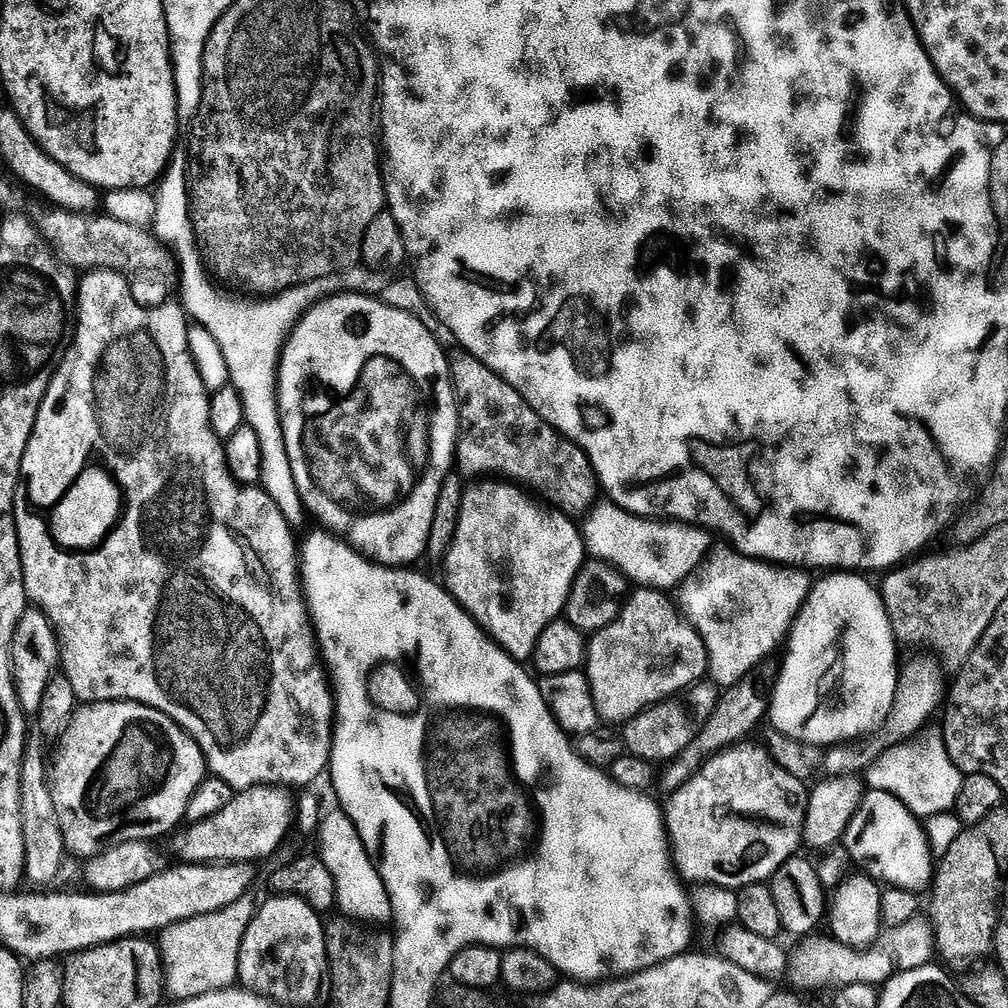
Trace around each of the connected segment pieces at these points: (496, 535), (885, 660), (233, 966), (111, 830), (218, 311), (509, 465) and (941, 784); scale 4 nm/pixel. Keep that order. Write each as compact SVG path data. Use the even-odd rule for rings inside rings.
M508 482L473 484L476 485L464 492L456 537L446 553L446 588L452 599L513 660L528 662L531 661L542 630L561 619L568 595L574 586L574 578L586 559L584 538L575 519L543 503L535 504L531 500L533 497L523 487Z
M848 570L825 576L828 576L825 580L813 585L790 628L786 640L788 653L784 656L776 689L770 694L770 724L791 740L833 746L857 739L860 728L870 727L892 707L897 681L892 667L896 664L898 637L892 629L883 595L872 589L868 578Z
M251 895L205 916L195 916L165 928L158 936L162 976L166 988L176 995L177 1001L192 1000L195 996L222 991L237 983L240 971L242 938L254 915Z
M131 700L77 707L58 743L56 755L50 760L56 768L56 772L52 772L52 776L56 776L56 808L60 808L60 820L64 820L64 832L68 832L67 851L83 858L100 856L109 848L119 843L129 844L132 840L159 841L159 836L174 831L176 823L184 820L186 806L206 776L204 755L191 736L166 714L144 704L134 704ZM128 724L162 724L164 740L168 740L168 744L164 744L164 752L172 752L175 756L174 767L168 772L168 784L156 792L152 804L132 808L132 820L120 820L120 816L116 816L116 820L96 820L96 772L100 772L104 756L112 752L112 744L128 740L128 736L124 736L124 728L128 728ZM88 808L92 808L92 812L88 812ZM136 812L140 812L140 820L136 820Z
M176 166L169 167L166 175L159 181L159 188L160 192L155 193L157 212L154 235L158 241L171 249L178 261L178 296L181 296L179 299L182 301L182 307L199 327L206 329L212 335L214 342L218 342L218 346L222 350L222 358L226 358L230 384L240 395L245 421L254 430L254 434L260 435L261 443L267 453L279 453L284 446L284 431L280 429L280 402L276 398L280 354L288 342L288 337L292 335L292 329L300 323L300 319L311 308L316 307L321 300L327 300L329 296L338 296L345 290L355 289L352 287L355 286L356 280L352 274L327 276L321 280L303 284L300 288L291 288L290 291L265 299L263 302L252 302L256 304L250 305L249 308L244 304L226 302L222 297L214 294L206 282L207 275L204 273L204 264L198 253L196 238L192 234L192 213L188 210L188 181L185 169L183 167L176 168Z
M504 380L500 384L452 384L452 388L460 388L460 434L454 461L459 475L515 482L533 493L541 492L556 509L560 505L560 433Z
M938 732L936 735L925 734L890 747L875 759L866 772L867 785L873 791L894 794L922 820L953 809L964 777L950 759L943 735Z

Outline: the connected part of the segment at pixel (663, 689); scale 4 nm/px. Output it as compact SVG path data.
M637 587L629 595L620 616L610 626L595 633L588 644L586 675L601 721L623 726L639 712L683 693L709 675L708 651L692 625L678 611L677 605L667 600L663 591Z

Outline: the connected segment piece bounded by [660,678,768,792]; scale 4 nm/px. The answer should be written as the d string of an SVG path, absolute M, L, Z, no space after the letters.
M746 678L733 687L725 689L716 704L712 716L704 725L701 725L700 732L695 736L694 742L682 752L682 754L671 761L662 772L660 782L668 792L681 788L700 769L701 765L717 752L731 747L733 744L741 743L768 712L767 699L758 694L758 688L752 678Z

